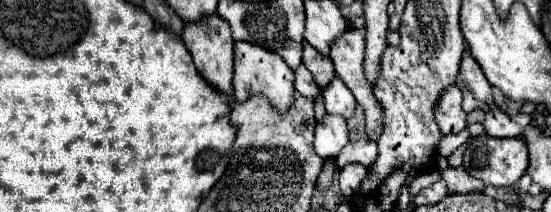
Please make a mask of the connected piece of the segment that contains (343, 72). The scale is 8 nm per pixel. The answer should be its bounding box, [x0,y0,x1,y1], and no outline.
[330,30,382,140]

